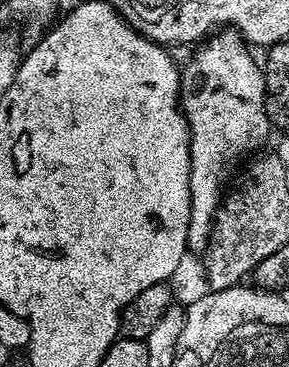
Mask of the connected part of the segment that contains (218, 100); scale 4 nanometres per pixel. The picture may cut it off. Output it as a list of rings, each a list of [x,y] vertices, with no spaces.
[[[223,28],[210,35],[193,51],[193,65],[180,70],[180,109],[190,129],[190,223],[188,247],[191,251],[205,251],[210,244],[214,214],[223,197],[222,185],[238,166],[245,154],[253,155],[258,145],[272,134],[266,115],[266,85],[262,67],[252,55],[245,38],[233,28]]]

